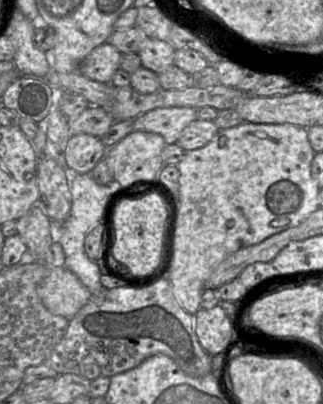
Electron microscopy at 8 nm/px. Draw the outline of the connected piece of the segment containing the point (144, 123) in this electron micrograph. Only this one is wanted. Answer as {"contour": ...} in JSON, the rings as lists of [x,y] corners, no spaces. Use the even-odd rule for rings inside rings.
{"contour":[[[163,107],[153,109],[133,120],[134,131],[160,134],[166,144],[174,144],[182,131],[198,119],[197,109],[193,107]]]}

